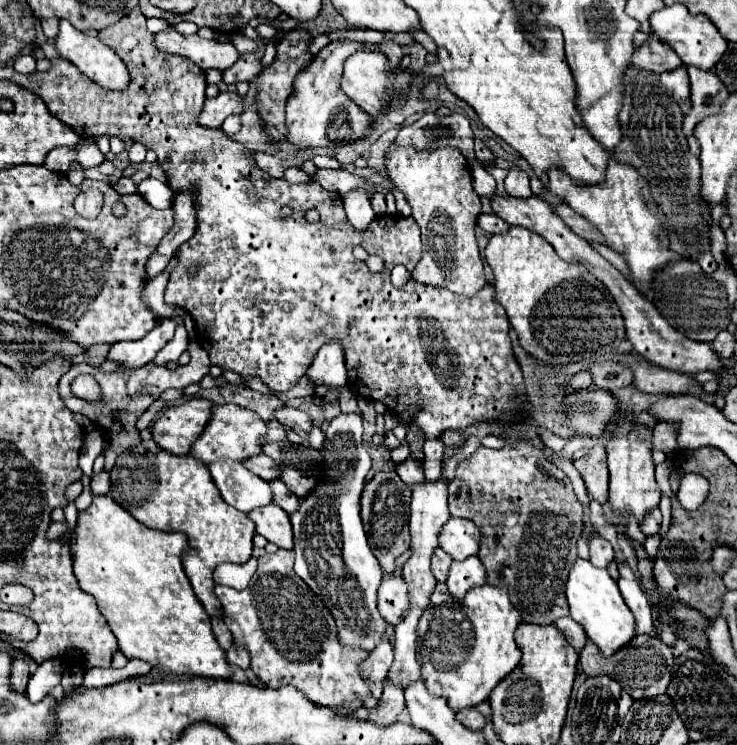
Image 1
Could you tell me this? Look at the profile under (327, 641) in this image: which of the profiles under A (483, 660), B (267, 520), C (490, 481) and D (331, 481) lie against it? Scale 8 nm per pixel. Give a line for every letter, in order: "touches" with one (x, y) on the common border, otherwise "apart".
A: apart
B: touches (285, 548)
C: apart
D: touches (325, 606)

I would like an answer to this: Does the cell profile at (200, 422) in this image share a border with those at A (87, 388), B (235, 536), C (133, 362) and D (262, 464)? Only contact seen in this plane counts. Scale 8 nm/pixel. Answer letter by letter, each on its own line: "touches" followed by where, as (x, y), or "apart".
A: apart
B: touches (167, 450)
C: apart
D: apart

